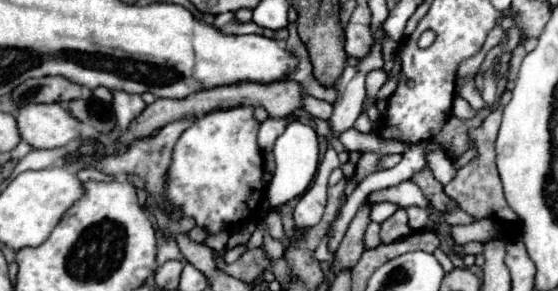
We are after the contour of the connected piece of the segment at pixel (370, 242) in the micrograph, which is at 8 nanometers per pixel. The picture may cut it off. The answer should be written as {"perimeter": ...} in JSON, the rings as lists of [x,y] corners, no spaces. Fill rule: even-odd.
{"perimeter":[[[369,222],[367,230],[365,230],[363,242],[365,242],[365,248],[373,248],[373,246],[379,246],[381,244],[379,242],[379,224],[377,222]]]}

